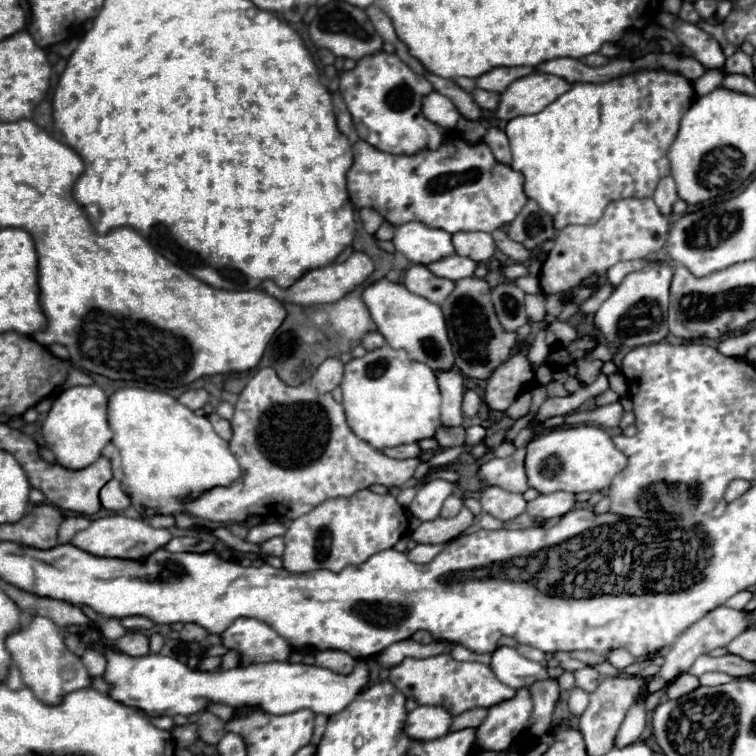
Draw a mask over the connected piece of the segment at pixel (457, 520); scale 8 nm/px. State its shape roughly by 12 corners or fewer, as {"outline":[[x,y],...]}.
{"outline":[[464,506],[454,518],[422,522],[416,544],[444,544],[456,538],[474,516]]}

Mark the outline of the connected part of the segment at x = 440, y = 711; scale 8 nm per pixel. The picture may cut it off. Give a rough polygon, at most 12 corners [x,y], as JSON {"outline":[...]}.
{"outline":[[418,706],[406,734],[434,740],[448,734],[452,714],[444,706]]}

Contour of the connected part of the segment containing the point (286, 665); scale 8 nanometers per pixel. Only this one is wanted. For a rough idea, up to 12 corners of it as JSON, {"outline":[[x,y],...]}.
{"outline":[[110,646],[110,696],[148,716],[210,702],[268,714],[342,712],[370,682],[320,666],[266,662],[190,670]]}

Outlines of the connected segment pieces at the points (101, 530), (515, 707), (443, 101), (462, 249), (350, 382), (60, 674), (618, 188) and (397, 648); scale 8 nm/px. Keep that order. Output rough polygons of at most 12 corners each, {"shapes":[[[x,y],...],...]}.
{"shapes":[[[124,514],[92,520],[72,544],[140,560],[172,534]],[[530,688],[488,708],[478,744],[504,750],[532,718]],[[440,92],[424,98],[422,112],[442,128],[454,128],[458,108]],[[456,232],[456,254],[488,262],[496,244],[488,232]],[[382,346],[344,366],[348,426],[376,450],[432,438],[426,364]],[[54,622],[6,638],[24,684],[46,704],[92,682]],[[640,70],[512,118],[556,230],[650,198],[696,100]],[[412,638],[388,646],[378,654],[384,668],[406,656],[428,658],[446,650],[446,642],[420,644]]]}

